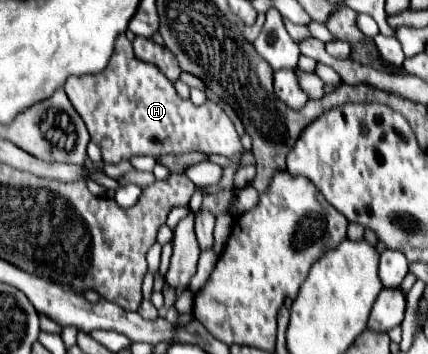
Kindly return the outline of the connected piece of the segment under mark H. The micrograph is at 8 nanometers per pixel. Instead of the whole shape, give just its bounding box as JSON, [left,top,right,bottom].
[65,33,245,165]

